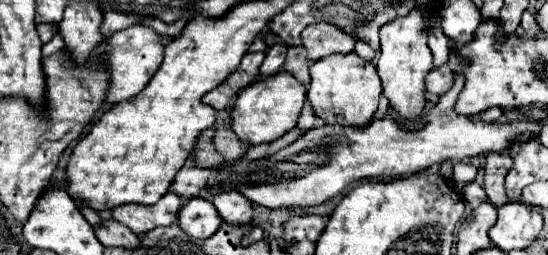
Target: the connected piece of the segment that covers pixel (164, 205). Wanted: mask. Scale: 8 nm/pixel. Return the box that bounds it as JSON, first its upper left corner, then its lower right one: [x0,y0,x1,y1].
[112,192,182,234]

